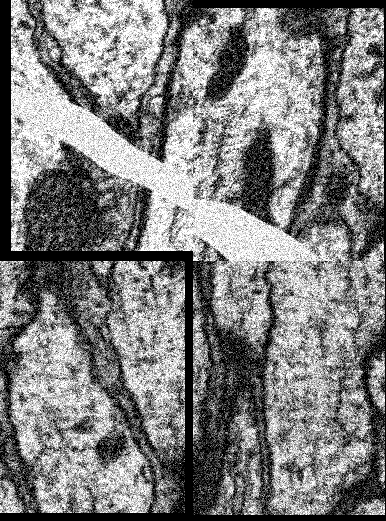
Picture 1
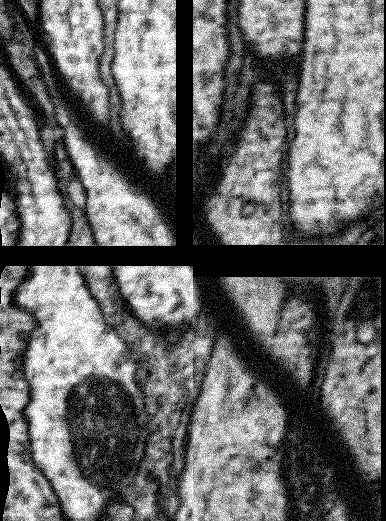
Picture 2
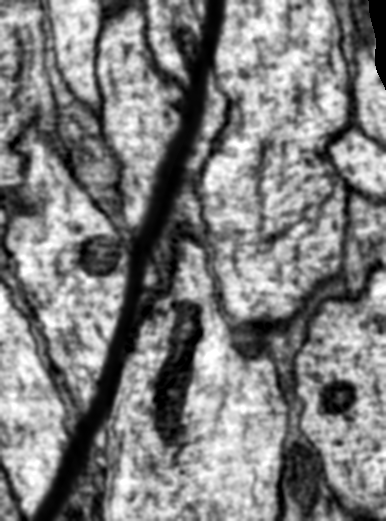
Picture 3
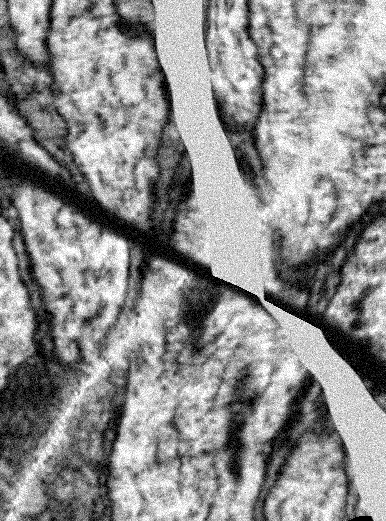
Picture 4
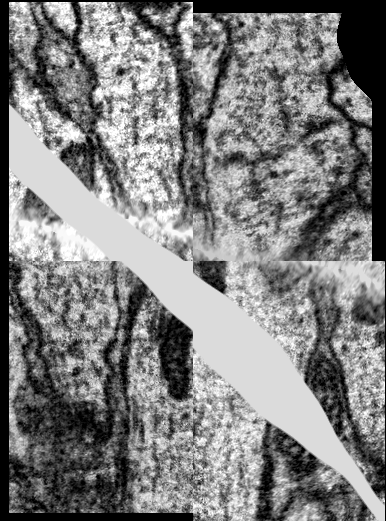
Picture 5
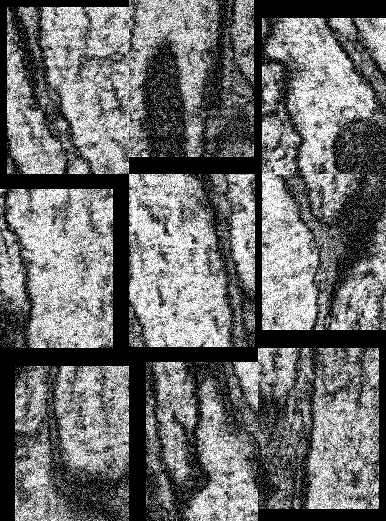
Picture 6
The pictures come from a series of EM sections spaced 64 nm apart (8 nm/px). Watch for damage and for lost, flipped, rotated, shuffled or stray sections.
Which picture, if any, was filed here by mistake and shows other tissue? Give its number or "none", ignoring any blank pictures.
none

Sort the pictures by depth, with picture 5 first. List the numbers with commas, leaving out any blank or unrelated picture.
5, 3, 4, 1, 6, 2

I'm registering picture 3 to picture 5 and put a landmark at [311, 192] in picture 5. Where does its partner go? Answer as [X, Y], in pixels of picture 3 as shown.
[306, 281]

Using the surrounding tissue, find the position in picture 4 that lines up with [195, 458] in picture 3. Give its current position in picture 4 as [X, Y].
[213, 375]

